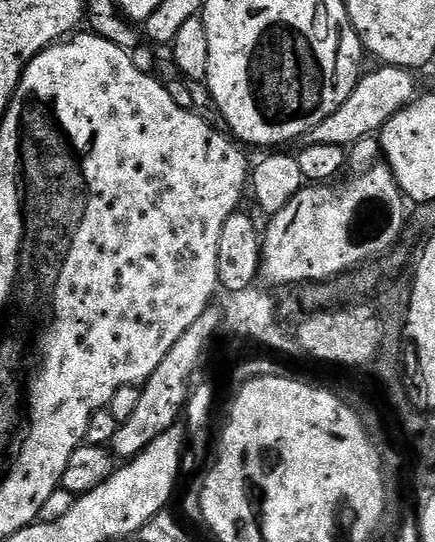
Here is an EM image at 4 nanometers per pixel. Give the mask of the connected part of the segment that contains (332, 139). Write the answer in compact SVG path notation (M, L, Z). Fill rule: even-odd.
M389 66L375 67L375 72L370 72L361 77L354 85L350 96L336 109L320 126L311 130L308 140L311 144L327 144L349 149L350 144L358 144L370 135L381 133L382 128L399 110L405 108L411 100L415 99L413 71L405 68L391 68Z

